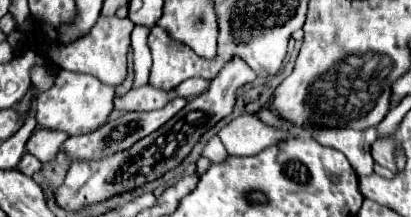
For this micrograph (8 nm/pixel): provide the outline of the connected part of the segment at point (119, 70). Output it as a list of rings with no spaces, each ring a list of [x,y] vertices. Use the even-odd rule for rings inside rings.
[[[100,17],[96,25],[90,29],[88,35],[78,39],[76,43],[67,46],[52,44],[47,52],[48,60],[68,71],[80,71],[90,73],[98,77],[102,83],[108,83],[112,87],[118,87],[124,83],[128,73],[128,51],[130,51],[130,33],[134,25],[130,19],[118,19],[118,17]]]

